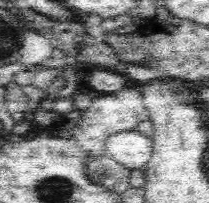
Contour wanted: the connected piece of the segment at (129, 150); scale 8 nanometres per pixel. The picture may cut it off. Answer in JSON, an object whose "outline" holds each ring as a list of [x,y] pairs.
{"outline":[[[137,131],[117,133],[107,141],[108,158],[128,171],[143,171],[152,155],[152,143]]]}

